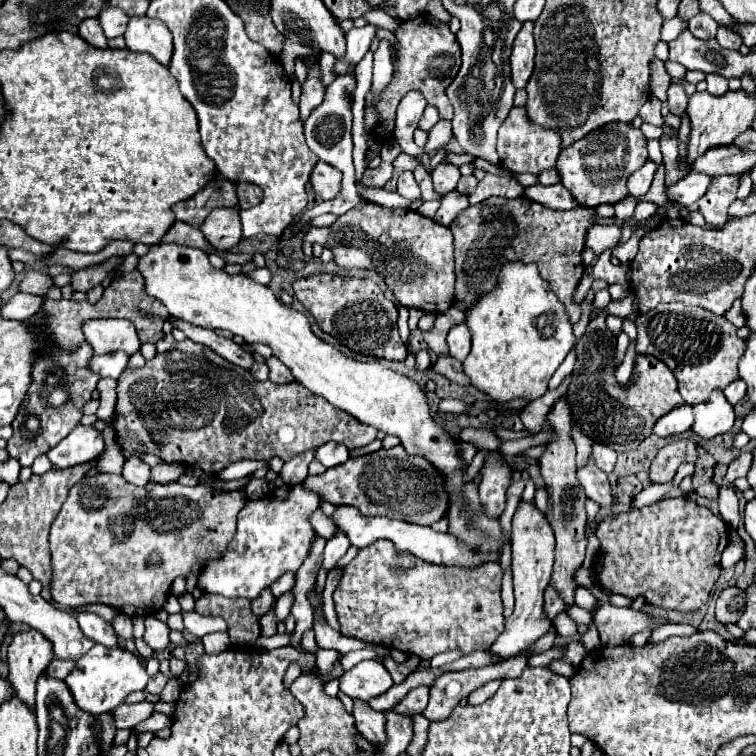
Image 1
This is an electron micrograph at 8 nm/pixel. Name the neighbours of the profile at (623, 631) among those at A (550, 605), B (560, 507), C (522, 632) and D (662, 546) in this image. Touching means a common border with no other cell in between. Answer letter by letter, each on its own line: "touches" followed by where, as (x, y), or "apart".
A: apart
B: touches (575, 574)
C: apart
D: touches (598, 583)

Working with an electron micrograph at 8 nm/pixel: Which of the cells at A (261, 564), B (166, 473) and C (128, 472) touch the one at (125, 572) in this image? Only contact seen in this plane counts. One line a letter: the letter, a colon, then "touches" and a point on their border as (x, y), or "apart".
A: touches (232, 537)
B: touches (162, 482)
C: touches (134, 483)

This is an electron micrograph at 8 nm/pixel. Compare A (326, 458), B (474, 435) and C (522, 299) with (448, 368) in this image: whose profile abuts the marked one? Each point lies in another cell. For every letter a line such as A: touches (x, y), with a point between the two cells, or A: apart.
A: apart
B: apart
C: touches (465, 374)

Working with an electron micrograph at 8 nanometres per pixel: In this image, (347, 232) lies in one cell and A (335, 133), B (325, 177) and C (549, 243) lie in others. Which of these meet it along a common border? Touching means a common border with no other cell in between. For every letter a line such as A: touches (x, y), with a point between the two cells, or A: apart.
A: touches (350, 209)
B: apart
C: touches (453, 263)

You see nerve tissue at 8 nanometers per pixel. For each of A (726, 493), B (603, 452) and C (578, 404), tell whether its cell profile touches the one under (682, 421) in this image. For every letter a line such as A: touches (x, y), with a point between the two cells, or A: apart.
A: apart
B: apart
C: touches (666, 413)

